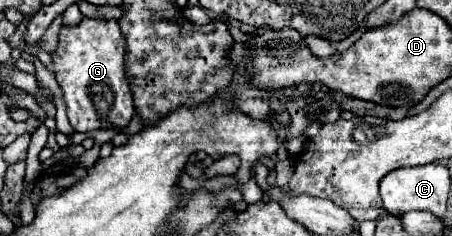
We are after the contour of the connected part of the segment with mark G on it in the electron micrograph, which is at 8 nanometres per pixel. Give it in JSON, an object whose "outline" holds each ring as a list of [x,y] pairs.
{"outline":[[[83,16],[77,26],[61,28],[59,44],[51,52],[51,62],[67,106],[67,118],[75,132],[89,132],[97,128],[121,130],[129,124],[135,106],[123,70],[125,54],[127,44],[117,20]]]}

